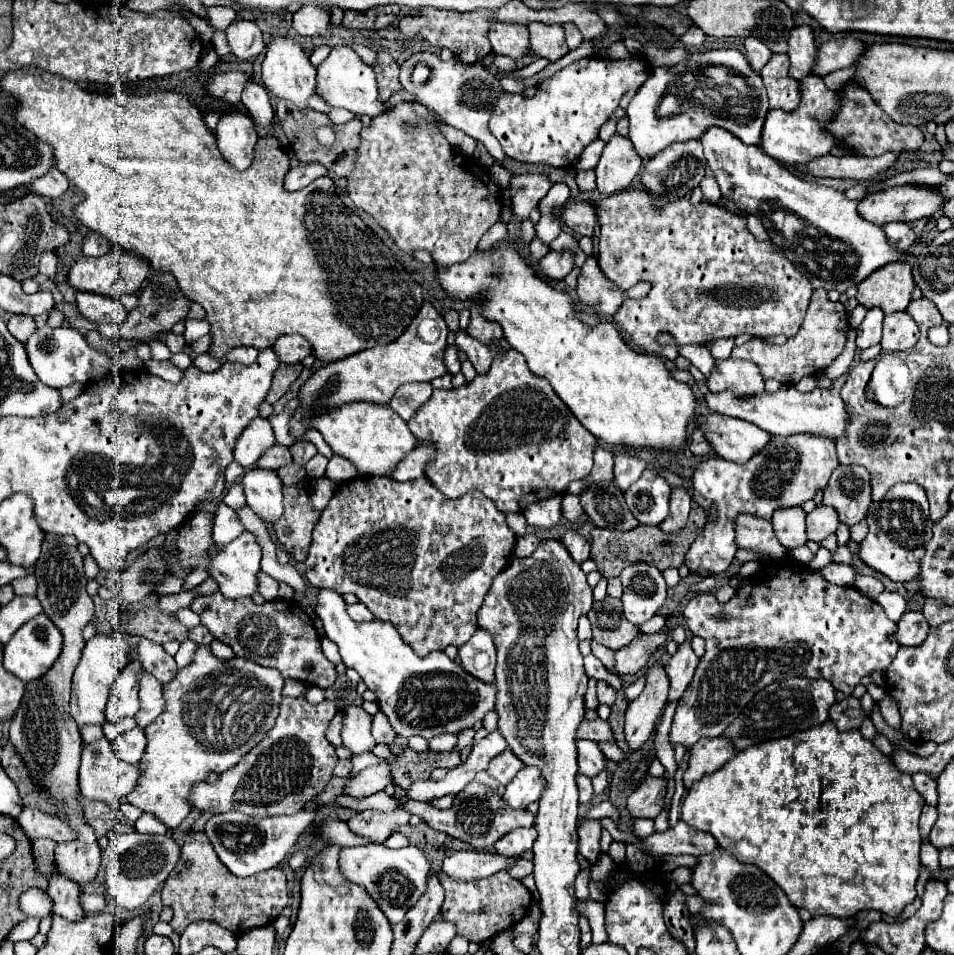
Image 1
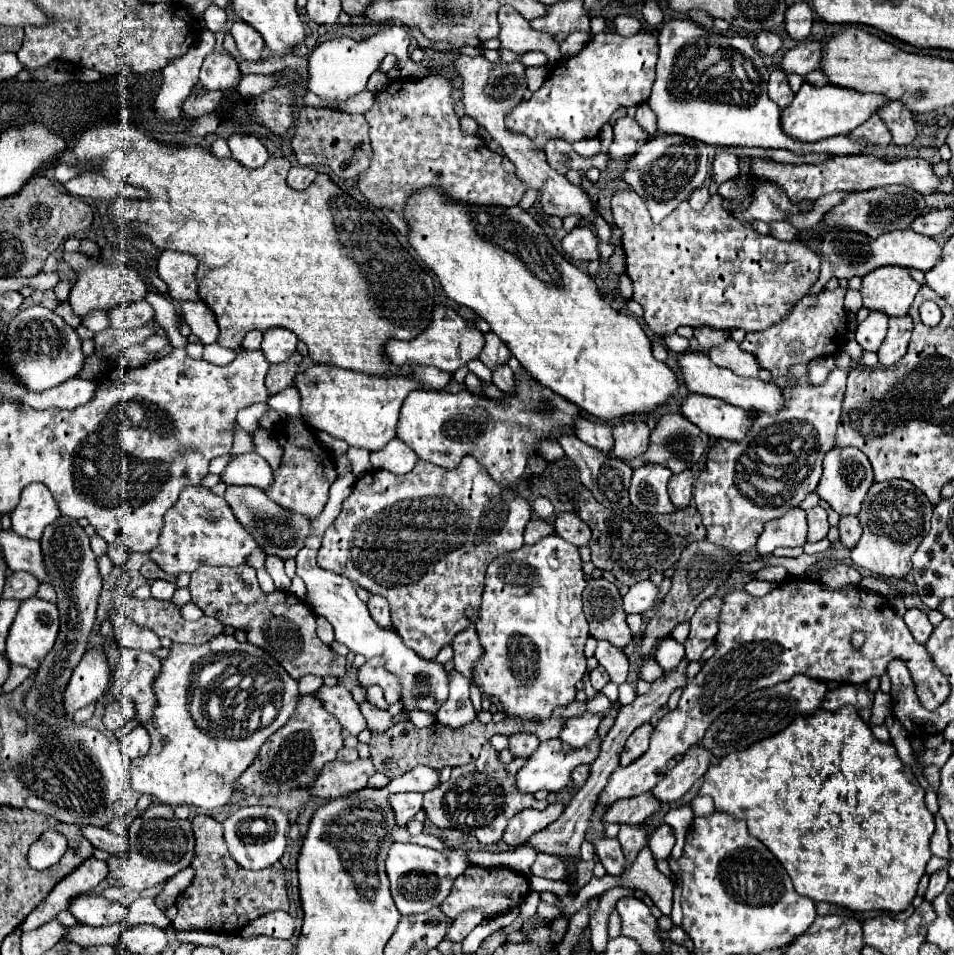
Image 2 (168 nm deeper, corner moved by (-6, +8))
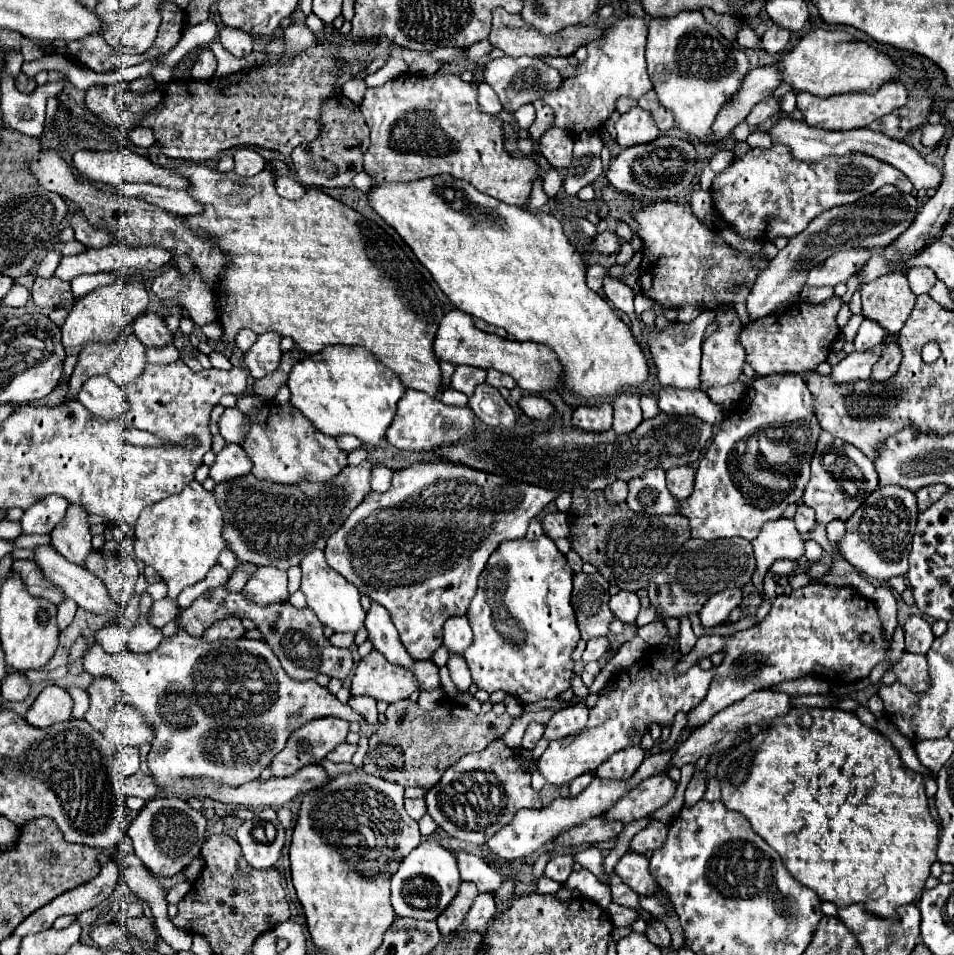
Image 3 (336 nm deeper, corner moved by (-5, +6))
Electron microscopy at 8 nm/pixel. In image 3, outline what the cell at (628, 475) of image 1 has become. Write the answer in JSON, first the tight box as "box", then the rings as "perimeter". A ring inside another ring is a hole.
{"box":[614,392,642,432],"perimeter":[[[624,392],[614,398],[614,424],[616,432],[632,432],[642,422],[642,410],[634,392]]]}

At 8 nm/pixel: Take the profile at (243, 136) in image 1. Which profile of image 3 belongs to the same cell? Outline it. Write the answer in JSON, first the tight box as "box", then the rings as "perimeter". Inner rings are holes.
{"box":[234,148,264,176],"perimeter":[[[238,148],[234,154],[234,162],[236,168],[234,172],[240,176],[254,176],[258,172],[264,170],[264,158],[260,154],[256,154],[252,148]]]}

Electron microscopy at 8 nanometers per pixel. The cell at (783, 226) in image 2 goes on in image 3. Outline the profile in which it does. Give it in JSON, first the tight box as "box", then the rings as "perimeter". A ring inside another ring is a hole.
{"box":[746,186,916,322],"perimeter":[[[882,186],[878,192],[864,196],[854,204],[822,212],[822,216],[814,218],[804,232],[790,240],[786,248],[778,250],[768,268],[758,274],[758,280],[754,282],[754,288],[750,288],[750,294],[746,298],[746,312],[750,316],[750,322],[760,320],[798,298],[802,292],[802,284],[806,284],[806,272],[810,272],[810,268],[818,266],[832,254],[852,248],[886,248],[910,226],[916,212],[916,198],[900,192],[894,186]]]}

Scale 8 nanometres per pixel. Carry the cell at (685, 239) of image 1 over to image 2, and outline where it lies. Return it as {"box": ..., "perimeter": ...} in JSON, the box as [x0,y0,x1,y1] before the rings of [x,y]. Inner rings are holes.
{"box":[611,190,819,340],"perimeter":[[[623,190],[623,192],[615,192],[613,198],[611,198],[611,210],[613,210],[613,220],[615,220],[615,226],[621,230],[621,246],[623,246],[623,252],[625,252],[625,274],[633,280],[633,300],[639,302],[645,310],[643,314],[643,320],[645,324],[649,326],[649,330],[659,338],[663,340],[663,336],[667,334],[673,334],[677,332],[679,326],[691,326],[691,328],[697,328],[697,326],[711,326],[711,328],[721,328],[721,330],[735,330],[735,328],[743,328],[747,332],[755,332],[755,330],[767,330],[775,324],[779,324],[783,318],[787,318],[787,314],[793,310],[795,302],[799,302],[803,296],[809,294],[811,286],[817,282],[817,276],[819,276],[819,258],[813,250],[807,250],[807,246],[803,246],[801,242],[797,240],[791,240],[791,242],[781,242],[769,234],[759,234],[753,230],[751,224],[747,222],[739,222],[729,210],[723,208],[723,196],[715,194],[711,196],[711,200],[707,202],[707,206],[703,210],[693,210],[689,206],[689,202],[683,202],[679,208],[675,208],[665,220],[661,220],[659,224],[653,224],[653,220],[649,218],[649,212],[647,212],[647,206],[645,202],[639,198],[639,194],[635,194],[633,190]]]}

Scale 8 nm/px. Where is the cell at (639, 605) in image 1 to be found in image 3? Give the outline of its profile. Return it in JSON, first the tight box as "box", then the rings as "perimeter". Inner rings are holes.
{"box":[610,592,640,624],"perimeter":[[[618,592],[610,598],[610,610],[618,620],[630,624],[640,612],[640,598],[634,592]]]}

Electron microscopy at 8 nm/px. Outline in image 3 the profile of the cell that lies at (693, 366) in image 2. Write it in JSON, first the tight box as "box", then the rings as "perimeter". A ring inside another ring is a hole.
{"box":[648,312,716,388],"perimeter":[[[702,312],[692,322],[674,322],[672,326],[660,330],[652,328],[648,334],[648,348],[652,362],[658,370],[658,380],[662,386],[676,388],[700,388],[700,344],[704,338],[706,326],[716,318],[714,312]]]}

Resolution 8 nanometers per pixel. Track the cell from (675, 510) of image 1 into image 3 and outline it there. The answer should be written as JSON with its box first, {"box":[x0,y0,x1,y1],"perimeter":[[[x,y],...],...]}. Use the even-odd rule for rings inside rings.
{"box":[666,466,694,500],"perimeter":[[[678,466],[678,468],[672,468],[672,470],[666,470],[666,482],[668,482],[670,494],[676,500],[684,500],[692,492],[694,468],[692,466]]]}

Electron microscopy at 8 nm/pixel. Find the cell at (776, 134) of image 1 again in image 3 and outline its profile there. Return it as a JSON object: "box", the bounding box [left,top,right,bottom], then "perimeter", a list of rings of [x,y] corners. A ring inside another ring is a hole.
{"box":[798,80,908,130],"perimeter":[[[892,80],[890,84],[878,88],[876,94],[864,94],[864,92],[848,92],[848,94],[838,94],[830,98],[816,98],[808,92],[798,94],[798,110],[804,114],[804,122],[814,128],[822,130],[852,130],[852,128],[866,128],[870,122],[876,118],[882,118],[890,114],[892,110],[900,108],[906,104],[908,98],[908,88],[900,80]]]}

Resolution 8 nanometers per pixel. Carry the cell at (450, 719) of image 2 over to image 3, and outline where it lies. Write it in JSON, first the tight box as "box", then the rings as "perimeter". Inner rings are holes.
{"box":[448,656,472,684],"perimeter":[[[452,656],[448,658],[448,670],[450,670],[450,676],[454,680],[454,684],[472,684],[472,678],[470,678],[470,670],[466,666],[466,660],[464,656]]]}

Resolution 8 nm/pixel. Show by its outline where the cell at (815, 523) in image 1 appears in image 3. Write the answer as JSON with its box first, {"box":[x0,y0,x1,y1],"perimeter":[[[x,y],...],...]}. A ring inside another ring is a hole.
{"box":[794,504,816,534],"perimeter":[[[798,504],[798,508],[796,508],[796,516],[794,516],[794,522],[796,522],[796,528],[798,528],[800,534],[812,530],[812,526],[816,524],[816,520],[814,520],[814,510],[808,508],[808,506],[804,506],[804,504]]]}

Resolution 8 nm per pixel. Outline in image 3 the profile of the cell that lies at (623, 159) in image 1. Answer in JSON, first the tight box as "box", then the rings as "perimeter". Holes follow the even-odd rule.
{"box":[616,106,660,148],"perimeter":[[[634,106],[632,110],[620,116],[620,120],[616,122],[616,132],[618,132],[616,142],[622,148],[636,146],[636,144],[648,144],[660,134],[650,112],[642,110],[640,106]]]}

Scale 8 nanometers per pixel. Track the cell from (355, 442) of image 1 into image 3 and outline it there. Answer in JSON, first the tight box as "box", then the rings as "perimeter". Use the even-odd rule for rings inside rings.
{"box":[288,346,406,448],"perimeter":[[[326,346],[318,354],[312,354],[298,364],[294,364],[290,378],[288,378],[288,388],[290,388],[290,402],[326,436],[340,436],[340,434],[352,434],[362,440],[368,448],[374,448],[380,444],[384,438],[394,414],[396,414],[396,404],[406,392],[402,382],[372,356],[366,348],[348,348],[348,346]]]}

